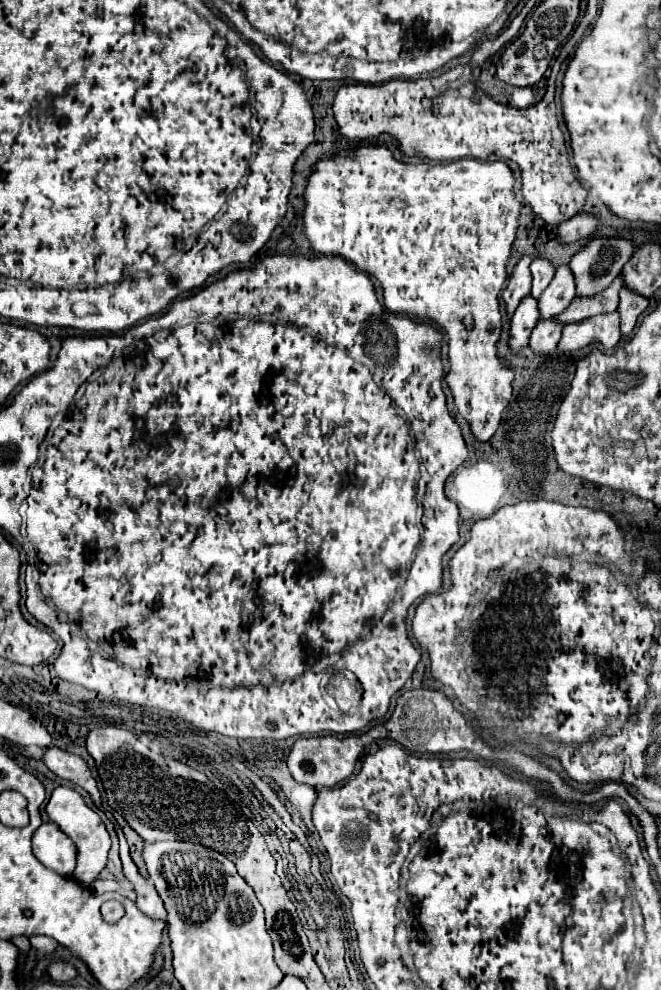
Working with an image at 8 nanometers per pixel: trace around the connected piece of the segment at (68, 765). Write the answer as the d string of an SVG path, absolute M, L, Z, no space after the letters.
M51 744L51 746L45 748L45 752L43 752L43 762L45 762L45 766L47 766L53 774L57 774L59 778L69 780L69 782L73 782L73 784L85 788L85 790L91 794L91 798L95 800L97 806L101 804L101 794L99 794L97 782L95 782L95 778L91 776L91 770L89 770L87 762L85 762L81 756L75 756L75 754L71 754L71 752L61 750L61 748L57 748L57 746Z

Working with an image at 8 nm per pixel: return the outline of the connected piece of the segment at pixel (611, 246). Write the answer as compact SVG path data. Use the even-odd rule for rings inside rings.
M603 236L585 244L569 262L577 280L577 294L597 294L609 286L609 282L621 274L633 250L635 244L627 238Z

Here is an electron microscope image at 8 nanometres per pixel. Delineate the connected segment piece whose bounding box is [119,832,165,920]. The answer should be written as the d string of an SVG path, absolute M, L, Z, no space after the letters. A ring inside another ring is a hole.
M119 832L119 844L121 844L121 850L119 850L119 852L121 852L121 862L123 862L123 874L125 874L125 878L133 884L133 888L135 888L135 892L137 892L137 906L139 906L139 910L141 910L143 914L151 916L151 918L165 920L163 902L161 902L155 886L139 874L133 858L131 858L131 854L129 854L127 840L125 840L125 836L123 836L121 832Z

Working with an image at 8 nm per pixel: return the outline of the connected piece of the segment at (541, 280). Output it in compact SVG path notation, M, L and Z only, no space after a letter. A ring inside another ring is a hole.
M535 258L531 262L531 274L533 274L533 290L531 290L531 294L535 298L539 298L541 292L551 284L553 274L555 274L555 266L545 258Z

